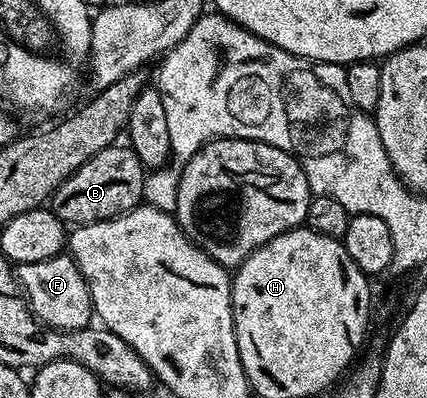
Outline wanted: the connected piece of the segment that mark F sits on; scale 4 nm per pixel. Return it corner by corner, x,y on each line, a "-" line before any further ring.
70,255
50,257
37,263
18,266
17,276
21,292
31,307
35,320
48,329
85,329
92,324
91,292

